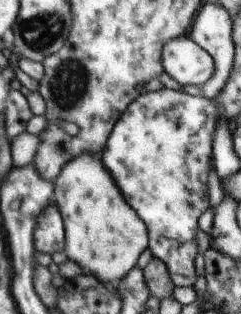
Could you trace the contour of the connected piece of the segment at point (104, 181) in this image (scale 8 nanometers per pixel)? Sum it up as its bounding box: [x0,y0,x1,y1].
[53,152,149,286]

